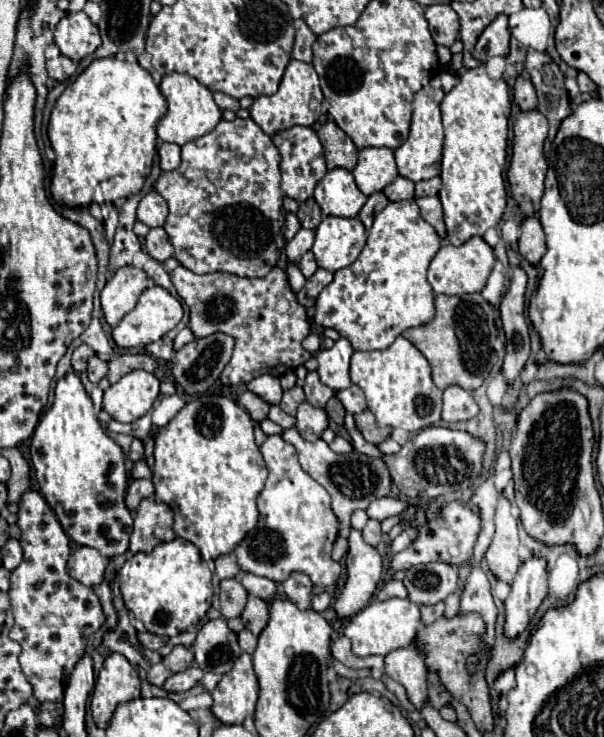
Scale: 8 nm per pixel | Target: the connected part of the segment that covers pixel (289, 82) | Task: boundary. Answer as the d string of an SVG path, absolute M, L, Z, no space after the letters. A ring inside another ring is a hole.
M291 60L285 74L283 74L283 80L279 84L279 90L273 94L273 96L259 96L255 98L253 106L249 108L251 112L251 118L255 124L259 124L259 128L273 136L277 132L283 132L291 126L313 126L319 118L321 112L321 103L323 102L323 92L319 88L319 78L315 74L315 68L311 64L305 64L305 62L299 62L299 60Z

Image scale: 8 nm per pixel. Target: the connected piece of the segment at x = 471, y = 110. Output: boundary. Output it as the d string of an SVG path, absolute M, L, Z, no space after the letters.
M477 66L459 76L459 84L443 98L441 102L443 126L445 126L445 144L443 144L443 164L441 180L443 190L439 198L443 202L443 212L447 216L447 238L453 246L461 246L473 236L483 236L487 228L497 226L505 210L505 180L503 172L507 166L507 122L511 114L509 86L503 78L493 80L487 76L485 66Z

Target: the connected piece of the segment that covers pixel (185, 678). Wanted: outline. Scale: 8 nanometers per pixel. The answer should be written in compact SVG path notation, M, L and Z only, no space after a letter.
M191 666L185 672L179 672L179 674L173 674L171 678L167 678L167 682L163 684L163 690L165 692L187 692L193 686L197 686L201 678L203 678L201 668Z

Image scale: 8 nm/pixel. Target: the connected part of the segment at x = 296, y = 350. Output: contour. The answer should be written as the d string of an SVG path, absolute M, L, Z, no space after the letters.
M177 266L171 272L171 282L191 310L189 328L195 338L205 338L213 332L225 332L235 338L233 358L221 374L223 384L247 384L263 374L283 376L311 358L301 346L303 338L311 334L311 324L289 286L285 270L275 266L265 278L239 278L225 272L199 276Z

